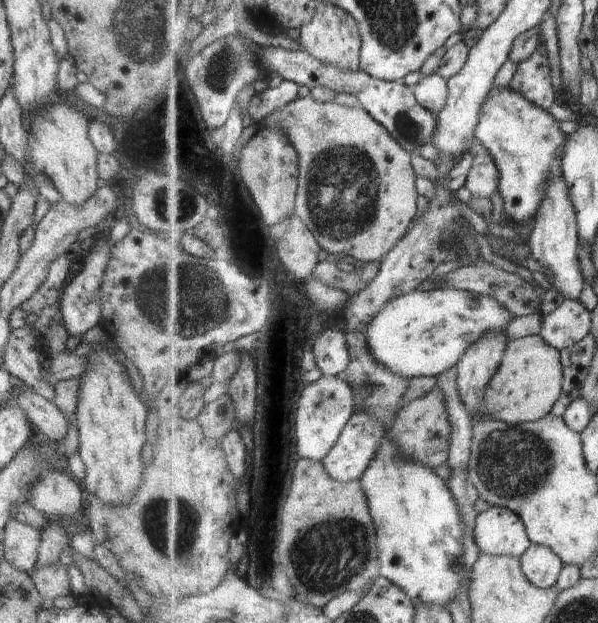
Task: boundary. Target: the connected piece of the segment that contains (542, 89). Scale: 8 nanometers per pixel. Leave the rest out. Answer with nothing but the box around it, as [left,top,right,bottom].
[509,47,555,110]

